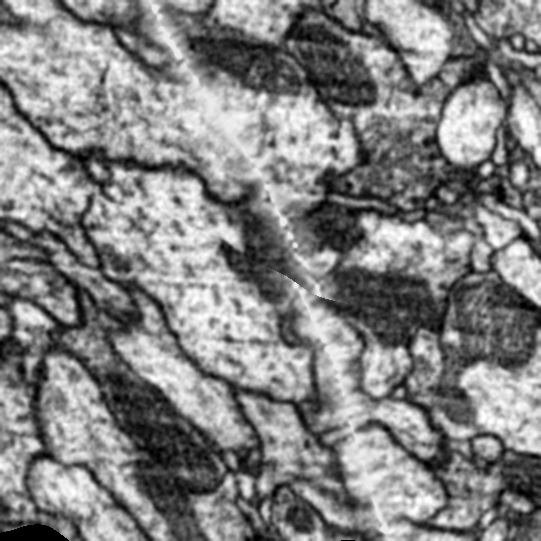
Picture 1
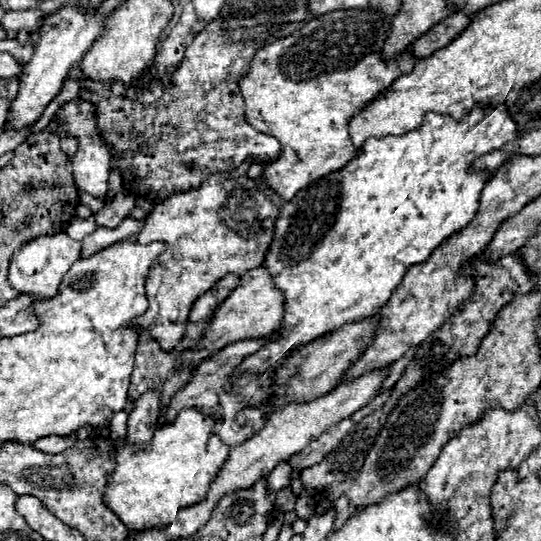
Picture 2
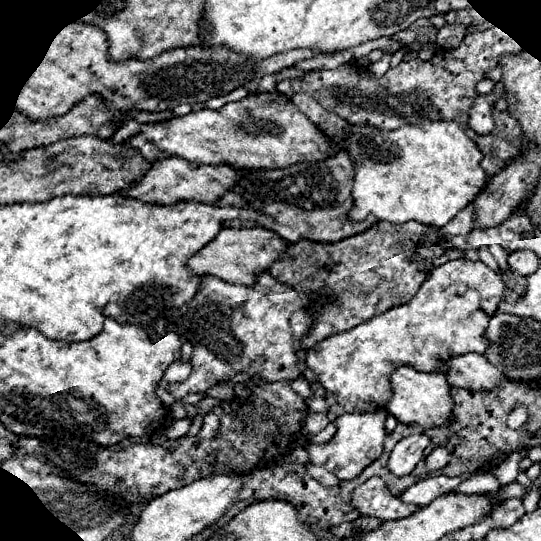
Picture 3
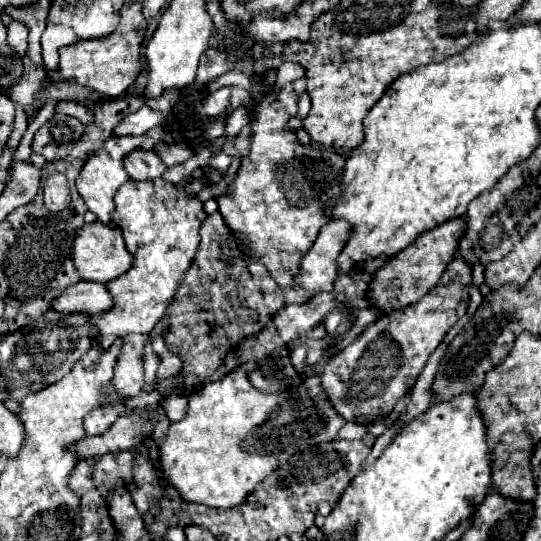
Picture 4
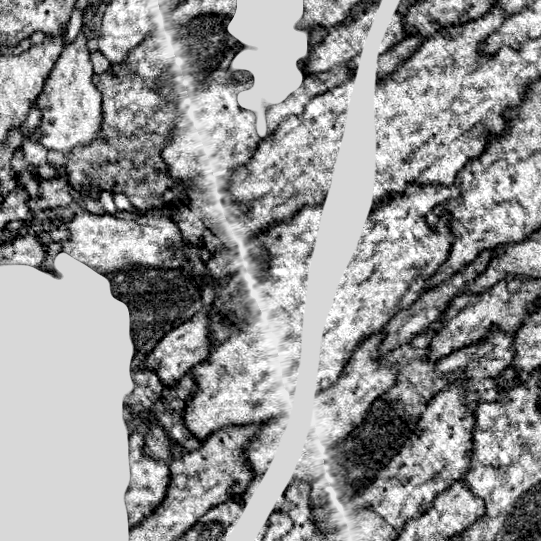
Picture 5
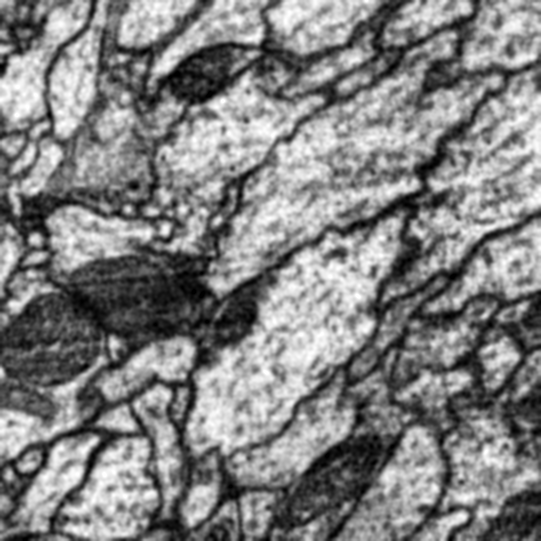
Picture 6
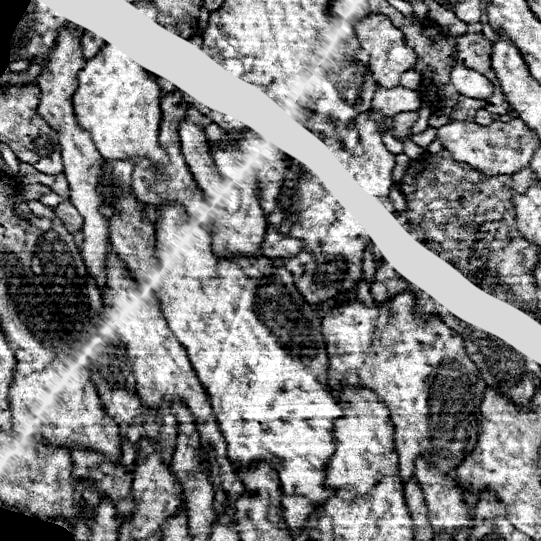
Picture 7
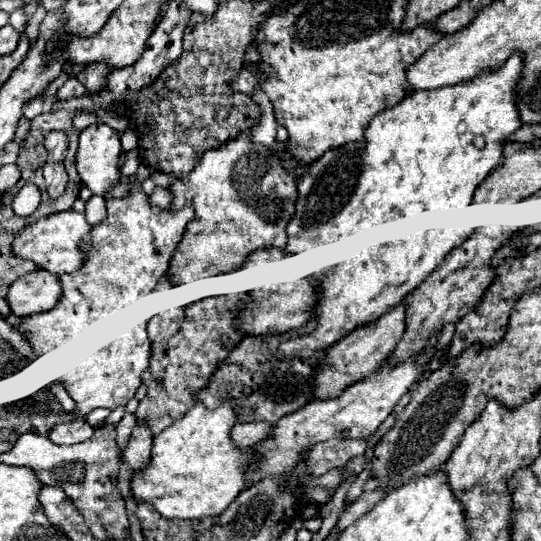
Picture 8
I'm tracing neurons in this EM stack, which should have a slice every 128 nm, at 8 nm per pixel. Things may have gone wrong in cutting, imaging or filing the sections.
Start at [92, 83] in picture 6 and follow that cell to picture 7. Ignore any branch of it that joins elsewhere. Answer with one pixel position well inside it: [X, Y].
[503, 148]

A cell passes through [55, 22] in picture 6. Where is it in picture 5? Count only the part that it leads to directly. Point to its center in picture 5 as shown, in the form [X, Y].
[5, 99]

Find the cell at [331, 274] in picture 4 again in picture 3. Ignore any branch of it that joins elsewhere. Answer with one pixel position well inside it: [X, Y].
[239, 255]

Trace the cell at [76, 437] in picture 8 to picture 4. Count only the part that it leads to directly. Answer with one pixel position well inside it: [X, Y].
[98, 423]

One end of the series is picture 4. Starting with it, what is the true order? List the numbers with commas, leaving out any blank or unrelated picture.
4, 3, 8, 2, 7, 1, 5, 6

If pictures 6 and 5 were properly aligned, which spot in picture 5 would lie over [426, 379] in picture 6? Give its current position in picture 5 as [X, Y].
[437, 377]

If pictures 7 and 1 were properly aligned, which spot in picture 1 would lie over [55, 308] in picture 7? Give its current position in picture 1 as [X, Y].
[147, 439]

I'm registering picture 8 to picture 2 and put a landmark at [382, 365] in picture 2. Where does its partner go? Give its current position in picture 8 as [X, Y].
[382, 389]

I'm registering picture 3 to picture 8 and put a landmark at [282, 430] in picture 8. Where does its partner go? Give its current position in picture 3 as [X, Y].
[343, 154]

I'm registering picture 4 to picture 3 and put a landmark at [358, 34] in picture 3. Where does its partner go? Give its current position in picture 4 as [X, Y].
[341, 522]

